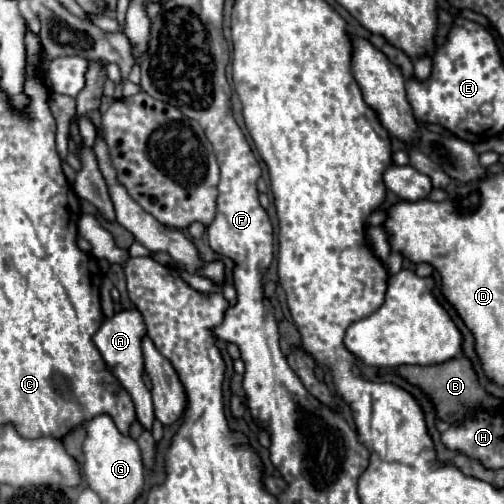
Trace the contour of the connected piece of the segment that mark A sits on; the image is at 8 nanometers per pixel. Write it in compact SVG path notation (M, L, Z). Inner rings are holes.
M137 308L123 310L115 314L111 320L105 320L101 328L93 334L93 344L97 346L105 366L111 370L111 374L121 382L121 386L131 394L135 408L137 408L137 420L143 424L143 428L151 430L155 412L153 412L153 402L151 394L145 388L141 376L143 376L143 354L141 354L141 338L145 336L145 324Z

